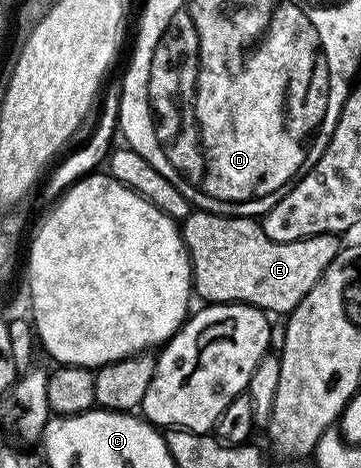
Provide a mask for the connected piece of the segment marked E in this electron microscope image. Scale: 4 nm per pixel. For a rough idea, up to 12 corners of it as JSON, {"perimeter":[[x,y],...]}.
{"perimeter":[[195,209],[192,290],[289,315],[340,238],[268,240],[261,221]]}

